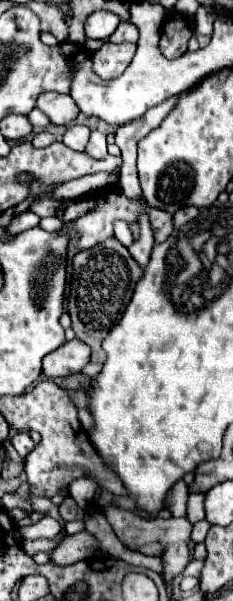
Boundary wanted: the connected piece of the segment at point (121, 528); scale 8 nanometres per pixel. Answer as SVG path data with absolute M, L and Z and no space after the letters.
M115 507L105 509L105 515L107 515L109 525L113 527L115 535L119 537L119 541L123 545L127 545L129 548L149 545L149 543L163 545L163 553L159 557L161 557L161 563L163 563L163 577L165 577L165 581L173 581L173 579L177 579L185 571L187 563L191 561L191 553L189 553L187 543L191 543L191 527L193 527L187 519L175 519L175 517L171 517L171 519L145 521L145 519L137 517L135 513L131 513L131 511L115 509Z

